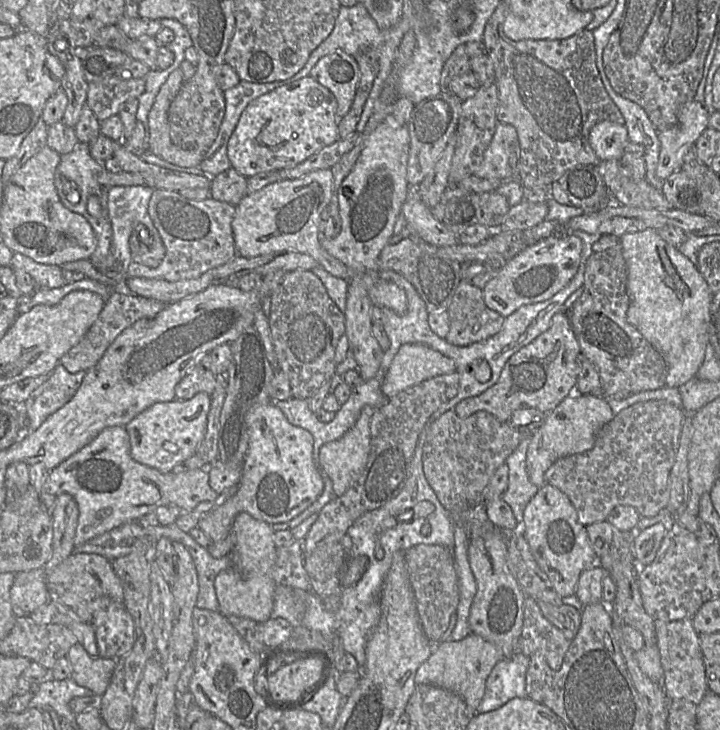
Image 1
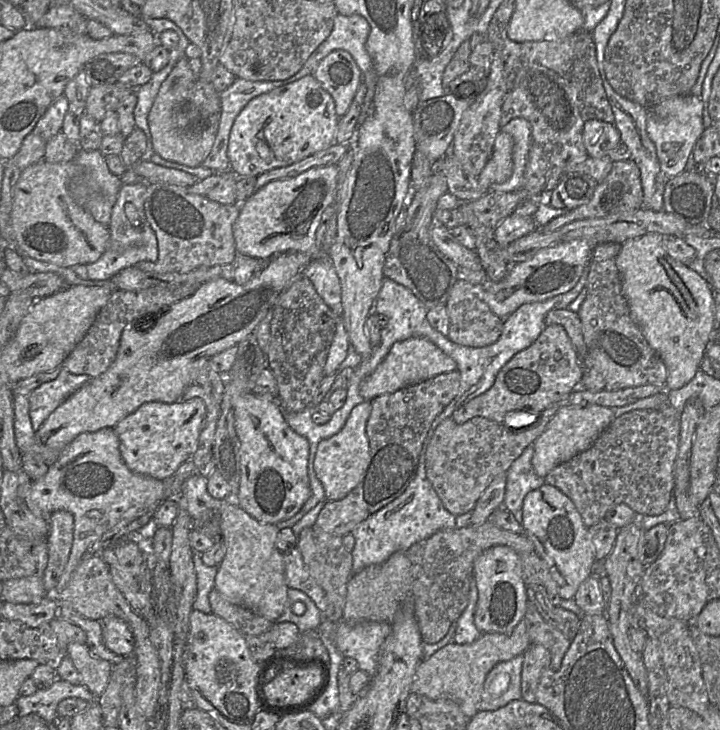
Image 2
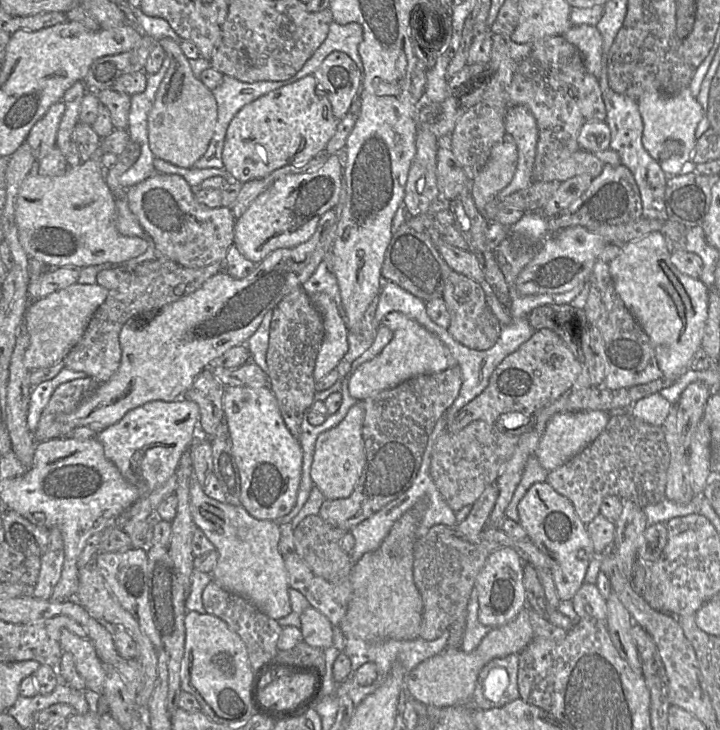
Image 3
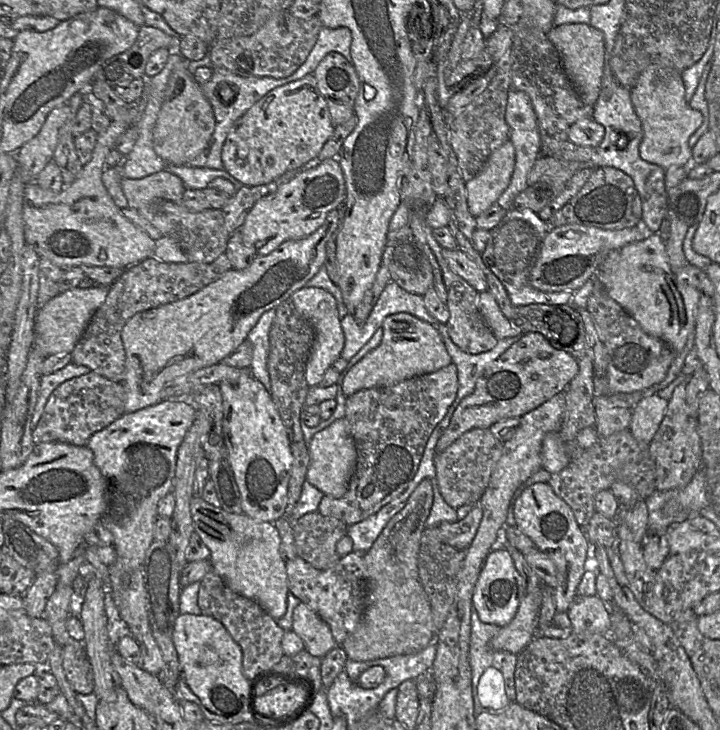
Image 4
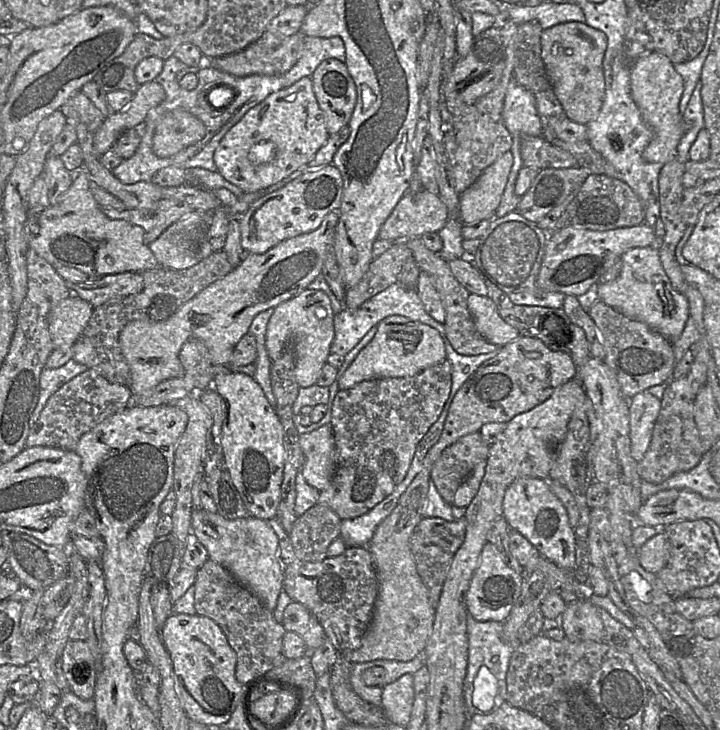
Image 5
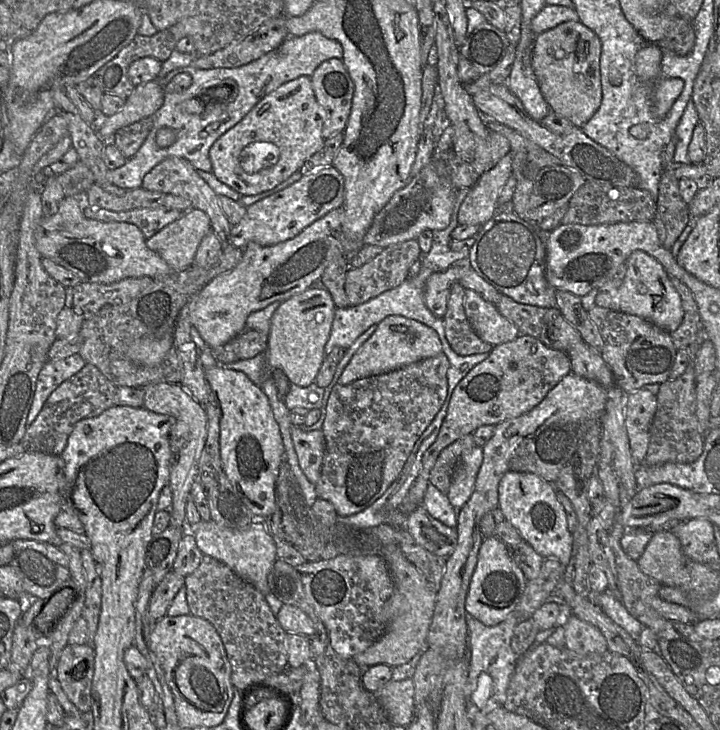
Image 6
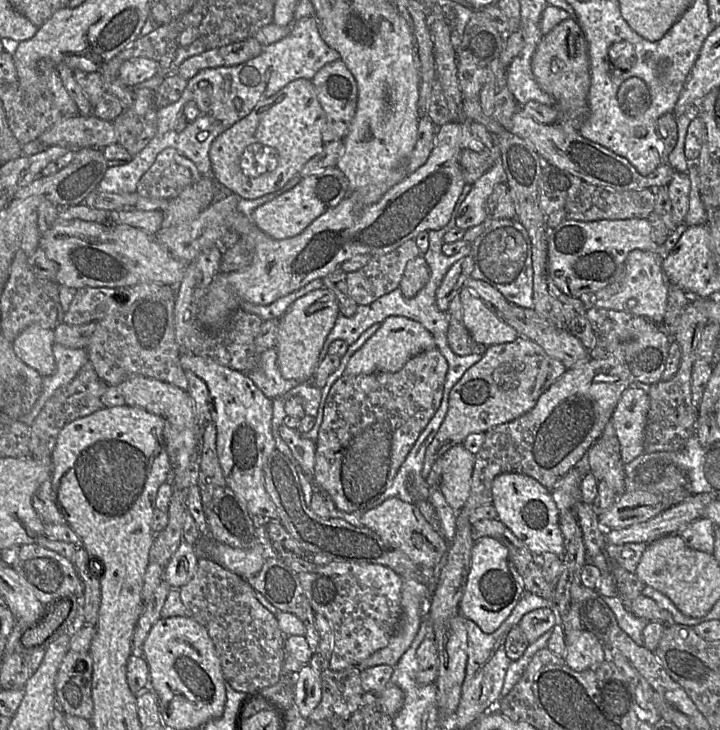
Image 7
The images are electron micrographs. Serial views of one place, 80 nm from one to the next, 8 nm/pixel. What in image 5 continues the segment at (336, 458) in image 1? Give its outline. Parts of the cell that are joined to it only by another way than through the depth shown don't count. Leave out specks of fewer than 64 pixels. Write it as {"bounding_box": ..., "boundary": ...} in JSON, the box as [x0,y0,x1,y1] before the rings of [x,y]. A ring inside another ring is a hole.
{"bounding_box":[300,423,335,491],"boundary":[[[328,423],[310,433],[300,434],[304,454],[302,474],[307,483],[319,491],[328,487],[335,469],[335,441]]]}

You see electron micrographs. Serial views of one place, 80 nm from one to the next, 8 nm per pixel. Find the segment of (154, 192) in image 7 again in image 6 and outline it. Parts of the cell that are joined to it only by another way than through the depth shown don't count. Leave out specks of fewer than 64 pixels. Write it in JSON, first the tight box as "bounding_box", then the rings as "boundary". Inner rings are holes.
{"bounding_box":[141,157,233,249],"boundary":[[[180,157],[166,158],[145,175],[141,188],[152,192],[173,194],[189,200],[193,208],[200,209],[208,215],[211,221],[211,228],[221,241],[223,249],[233,246],[230,242],[232,226],[222,210],[219,195],[200,176],[188,160]]]}

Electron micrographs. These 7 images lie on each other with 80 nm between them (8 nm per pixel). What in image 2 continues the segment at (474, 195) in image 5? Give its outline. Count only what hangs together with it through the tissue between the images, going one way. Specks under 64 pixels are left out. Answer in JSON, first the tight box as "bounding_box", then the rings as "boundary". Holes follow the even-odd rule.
{"bounding_box":[477,131,513,193],"boundary":[[[500,131],[494,140],[492,153],[477,176],[479,186],[486,193],[492,184],[501,184],[509,179],[513,170],[513,138]]]}

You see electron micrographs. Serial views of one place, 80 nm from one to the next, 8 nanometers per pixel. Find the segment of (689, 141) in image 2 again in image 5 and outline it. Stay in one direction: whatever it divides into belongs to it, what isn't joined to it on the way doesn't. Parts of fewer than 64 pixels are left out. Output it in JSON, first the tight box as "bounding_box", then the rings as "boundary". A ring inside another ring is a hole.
{"bounding_box":[631,52,685,164],"boundary":[[[659,52],[642,55],[631,64],[631,96],[643,121],[653,132],[653,139],[642,153],[647,162],[666,164],[677,158],[677,146],[685,132],[679,103],[684,91],[683,78],[667,56]]]}

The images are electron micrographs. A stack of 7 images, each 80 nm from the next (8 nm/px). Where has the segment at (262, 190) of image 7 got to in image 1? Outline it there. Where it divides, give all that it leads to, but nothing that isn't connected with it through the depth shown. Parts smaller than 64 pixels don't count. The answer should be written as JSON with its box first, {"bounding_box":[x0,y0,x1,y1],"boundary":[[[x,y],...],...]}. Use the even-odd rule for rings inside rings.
{"bounding_box":[227,75,338,177],"boundary":[[[310,75],[252,100],[242,111],[227,145],[231,167],[245,177],[293,168],[338,138],[337,100]]]}

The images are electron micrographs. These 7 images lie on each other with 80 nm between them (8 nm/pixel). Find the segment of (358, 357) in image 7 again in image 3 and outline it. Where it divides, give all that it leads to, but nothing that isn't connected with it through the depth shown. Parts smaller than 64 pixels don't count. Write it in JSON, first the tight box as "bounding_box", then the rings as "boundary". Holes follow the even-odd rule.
{"bounding_box":[348,313,457,401],"boundary":[[[403,313],[386,314],[381,325],[393,332],[393,338],[380,354],[361,364],[351,376],[348,389],[356,400],[363,401],[380,391],[395,388],[410,378],[439,373],[457,365],[456,359],[437,336]]]}

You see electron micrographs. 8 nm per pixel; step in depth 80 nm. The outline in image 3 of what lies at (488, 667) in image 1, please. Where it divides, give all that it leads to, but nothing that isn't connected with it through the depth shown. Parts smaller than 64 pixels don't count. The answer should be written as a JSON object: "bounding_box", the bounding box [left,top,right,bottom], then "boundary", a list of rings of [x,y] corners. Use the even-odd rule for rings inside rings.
{"bounding_box":[405,606,533,708],"boundary":[[[526,606],[510,622],[493,628],[474,651],[466,653],[461,648],[446,648],[420,663],[408,673],[405,690],[410,698],[426,705],[440,708],[470,705],[481,670],[493,659],[519,654],[528,646],[533,637],[529,608]]]}

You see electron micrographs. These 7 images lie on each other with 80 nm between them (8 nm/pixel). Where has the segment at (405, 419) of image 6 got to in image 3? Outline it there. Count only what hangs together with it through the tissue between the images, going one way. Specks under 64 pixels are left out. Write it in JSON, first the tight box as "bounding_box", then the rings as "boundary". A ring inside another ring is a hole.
{"bounding_box":[319,365,462,532],"boundary":[[[458,365],[435,374],[410,378],[395,388],[380,391],[361,402],[364,407],[362,438],[366,466],[352,494],[347,498],[325,499],[319,515],[328,524],[349,532],[412,485],[437,420],[457,398],[462,385]]]}

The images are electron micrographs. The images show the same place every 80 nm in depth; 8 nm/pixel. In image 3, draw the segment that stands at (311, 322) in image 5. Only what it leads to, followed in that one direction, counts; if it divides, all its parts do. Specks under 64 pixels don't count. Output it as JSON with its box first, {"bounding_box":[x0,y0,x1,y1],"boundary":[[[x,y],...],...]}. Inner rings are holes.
{"bounding_box":[309,292,348,382],"boundary":[[[323,292],[309,295],[313,306],[323,319],[325,335],[318,352],[313,376],[320,382],[331,370],[336,369],[338,363],[348,351],[348,329],[334,300]]]}

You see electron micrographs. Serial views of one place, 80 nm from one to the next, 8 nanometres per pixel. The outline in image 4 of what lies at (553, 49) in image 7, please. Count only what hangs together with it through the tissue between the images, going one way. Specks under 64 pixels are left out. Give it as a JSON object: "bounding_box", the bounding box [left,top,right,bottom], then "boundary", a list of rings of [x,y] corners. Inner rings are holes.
{"bounding_box":[547,23,604,106],"boundary":[[[573,23],[554,26],[547,37],[559,52],[563,69],[582,102],[594,106],[600,95],[604,74],[604,33],[589,24]]]}

